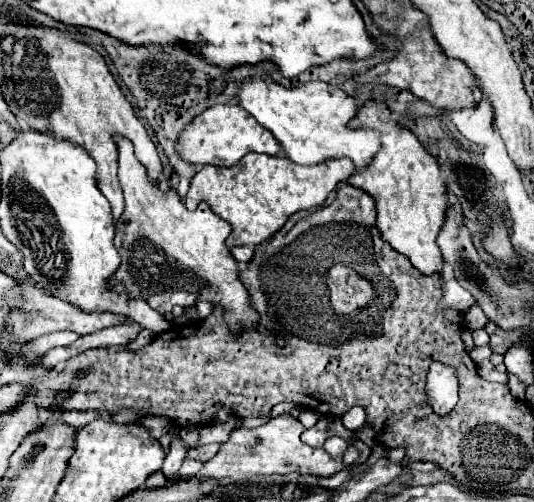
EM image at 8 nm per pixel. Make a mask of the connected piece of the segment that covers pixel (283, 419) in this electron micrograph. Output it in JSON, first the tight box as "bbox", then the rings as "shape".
{"bbox":[195,414,343,482],"shape":[[[279,414],[271,418],[267,424],[259,428],[235,428],[229,434],[229,440],[221,444],[219,452],[205,464],[205,468],[195,474],[195,478],[217,478],[221,482],[227,480],[239,480],[253,474],[315,474],[315,476],[333,476],[343,468],[343,460],[335,460],[327,456],[323,448],[311,448],[307,446],[299,436],[303,432],[303,424],[297,418],[291,418],[291,414]]]}

